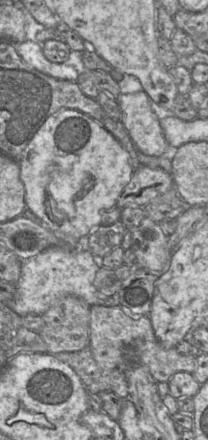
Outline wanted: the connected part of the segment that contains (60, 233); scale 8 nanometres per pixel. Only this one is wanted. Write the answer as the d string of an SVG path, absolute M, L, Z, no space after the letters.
M62 109L61 111L48 117L25 148L23 156L18 163L20 166L20 179L25 189L25 203L27 209L31 210L35 215L41 218L46 223L47 227L53 230L58 238L68 247L80 247L81 243L79 242L81 238L86 238L91 231L102 225L102 218L113 206L117 205L117 200L126 185L131 180L135 169L131 165L129 153L108 130L102 127L91 117L73 109Z

